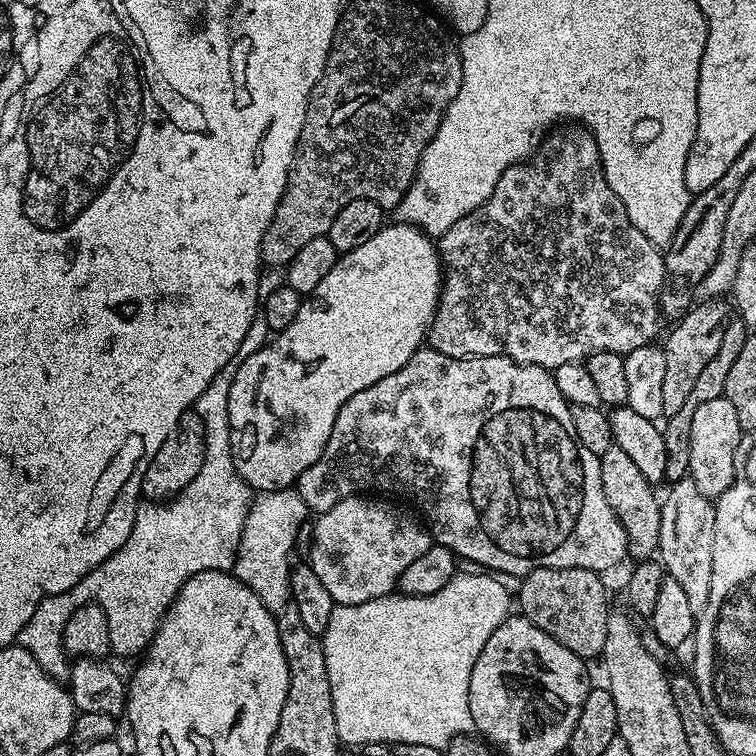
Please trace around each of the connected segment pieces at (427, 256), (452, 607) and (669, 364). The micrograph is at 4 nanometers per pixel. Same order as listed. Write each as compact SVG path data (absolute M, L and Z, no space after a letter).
M385 223L384 227L378 230L378 234L374 234L374 238L370 238L370 242L358 246L358 250L343 253L337 259L334 270L330 270L330 274L326 274L326 278L322 278L322 282L318 282L318 286L313 292L307 293L301 299L298 315L294 318L294 322L290 322L290 326L286 326L286 330L275 333L264 347L258 349L254 354L250 354L250 358L242 360L238 366L238 374L234 374L234 382L230 386L227 426L230 430L234 466L249 488L261 493L293 487L297 478L302 474L302 470L306 470L310 466L314 466L314 462L318 462L322 450L326 450L326 442L330 442L330 430L334 430L334 418L338 418L338 410L342 410L345 402L354 398L354 394L358 394L358 390L366 390L366 386L374 386L374 382L382 382L382 378L386 378L386 374L394 374L394 370L402 370L402 366L406 366L406 362L410 362L412 355L420 351L440 301L441 287L442 261L437 245L434 243L433 237L428 236L422 229L416 228L412 224Z
M472 570L469 576L457 574L450 582L446 582L446 586L442 586L442 590L438 590L438 594L429 596L389 594L361 604L336 604L333 607L330 614L330 626L326 626L322 643L326 658L326 674L330 678L330 694L336 719L336 738L341 745L387 744L391 746L419 742L444 750L457 736L463 736L473 731L470 718L470 674L474 670L474 662L478 662L478 654L482 654L482 646L486 646L490 634L494 634L494 630L498 630L498 626L502 626L502 622L508 619L514 608L513 597L512 600L508 597L508 588L503 582L505 583L503 579L497 578L495 575L481 574L479 571Z
M708 298L703 302L705 304L697 303L689 308L671 325L672 333L668 337L665 335L662 340L662 347L666 354L666 371L662 386L662 410L665 417L673 416L685 404L690 390L694 390L696 379L706 367L706 362L710 362L718 346L722 346L722 334L730 319L729 305L720 298Z

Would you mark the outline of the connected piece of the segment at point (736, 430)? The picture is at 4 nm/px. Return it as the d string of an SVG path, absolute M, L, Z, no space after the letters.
M725 396L710 398L710 402L705 402L702 406L698 406L698 410L694 410L694 422L690 426L688 476L706 499L715 501L736 479L741 435L738 413Z

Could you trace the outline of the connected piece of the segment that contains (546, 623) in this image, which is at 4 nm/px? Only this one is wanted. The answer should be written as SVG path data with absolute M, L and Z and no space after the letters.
M535 568L519 581L519 611L530 622L534 622L538 630L546 630L550 638L562 642L562 646L566 646L566 650L570 650L574 655L581 658L599 657L606 646L606 622L610 611L608 592L600 580L603 580L601 573L591 572L585 568Z

